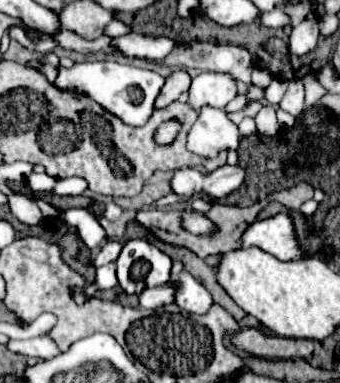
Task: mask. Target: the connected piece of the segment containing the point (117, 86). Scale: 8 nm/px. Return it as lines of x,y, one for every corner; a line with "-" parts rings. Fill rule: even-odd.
86,60
74,62
72,68
58,66
58,76
54,80
58,90
76,90
78,94
88,94
96,104
100,104
110,114
118,116
130,126
142,126
154,112
152,104
164,86
164,78
148,68
138,68
134,64
122,64
114,60

